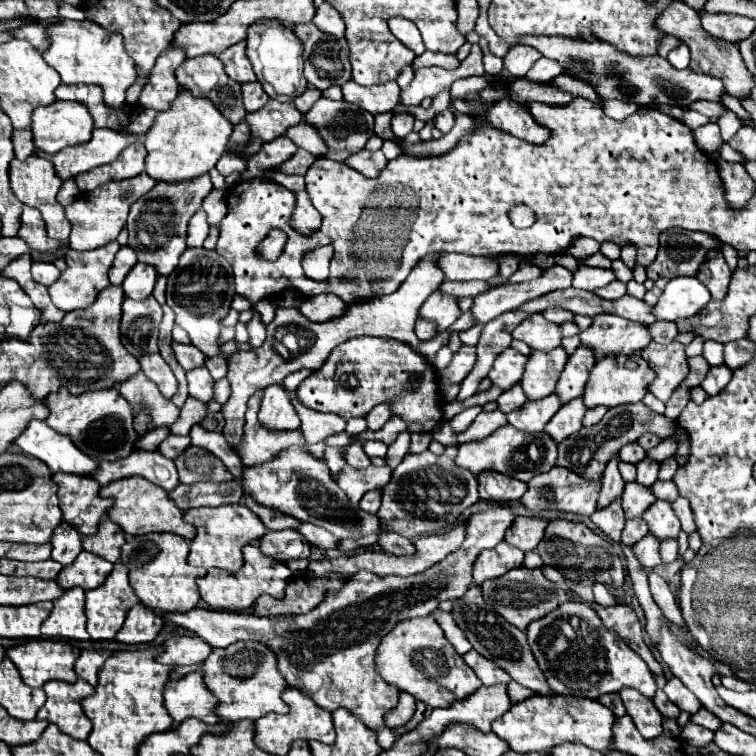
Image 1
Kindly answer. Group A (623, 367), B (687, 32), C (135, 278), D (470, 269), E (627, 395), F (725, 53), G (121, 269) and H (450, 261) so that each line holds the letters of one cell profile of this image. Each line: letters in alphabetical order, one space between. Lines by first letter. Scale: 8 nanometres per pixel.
A E
B F
C
D H
G

